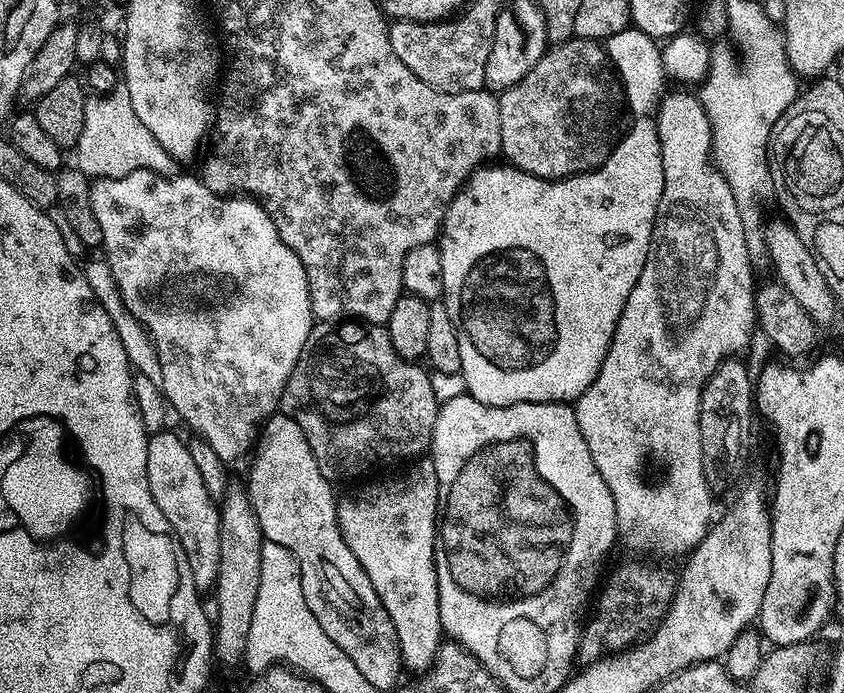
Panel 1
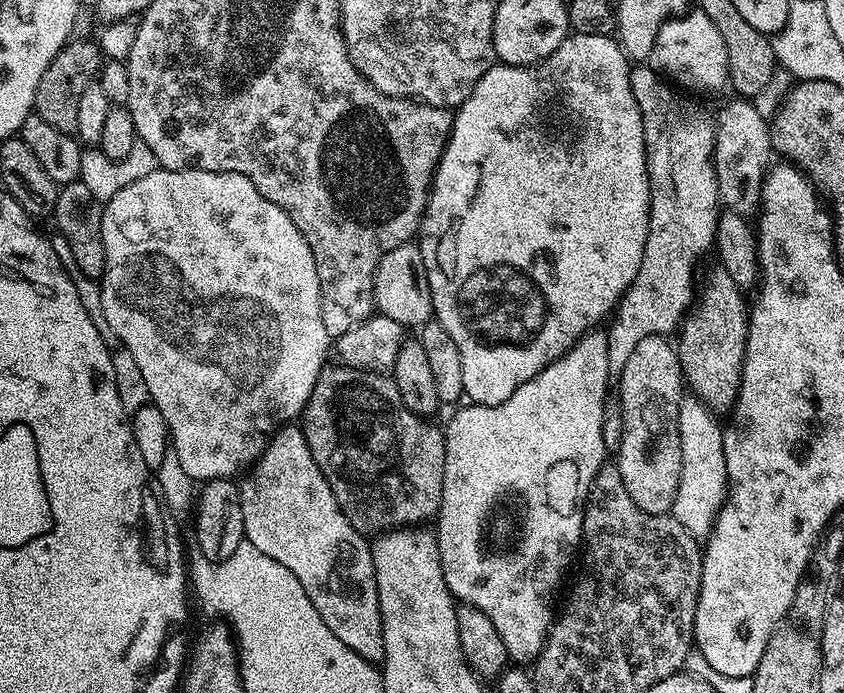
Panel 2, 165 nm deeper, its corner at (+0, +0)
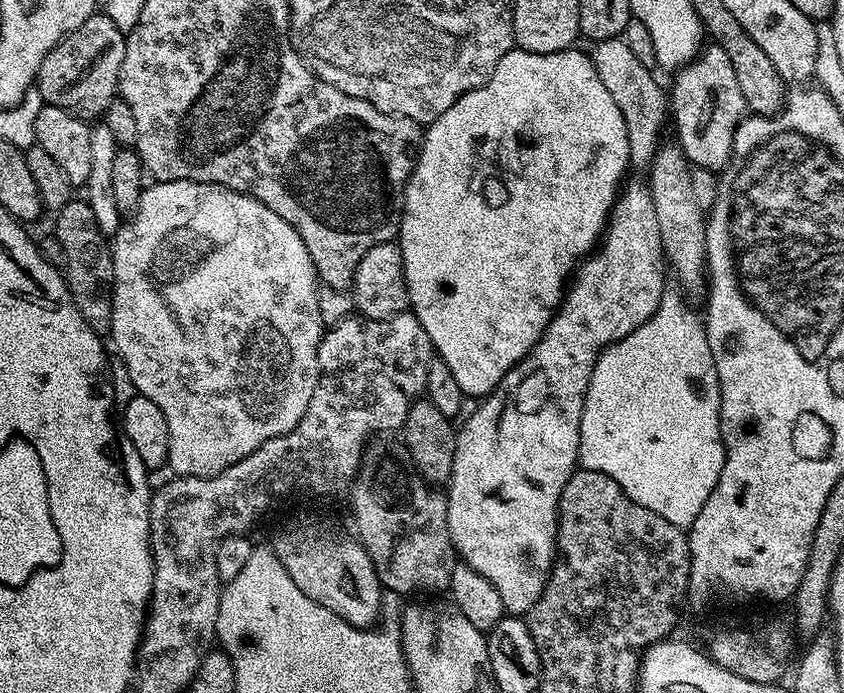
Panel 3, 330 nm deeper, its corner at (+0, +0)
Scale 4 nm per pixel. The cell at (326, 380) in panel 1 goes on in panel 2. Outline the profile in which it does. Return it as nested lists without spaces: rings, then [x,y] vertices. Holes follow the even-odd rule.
[[[325,367],[320,373],[302,413],[302,427],[314,462],[318,462],[318,470],[330,482],[330,490],[334,490],[334,498],[350,526],[362,534],[379,534],[401,526],[420,526],[431,516],[439,517],[446,470],[445,433],[408,409],[391,375],[335,367]]]

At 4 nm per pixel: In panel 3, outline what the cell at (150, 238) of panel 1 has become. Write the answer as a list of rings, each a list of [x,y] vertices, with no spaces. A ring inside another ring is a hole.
[[[193,180],[149,183],[143,189],[130,219],[132,221],[129,224],[128,221],[121,223],[110,244],[114,262],[110,340],[116,343],[115,355],[125,363],[137,393],[150,398],[166,418],[166,425],[169,427],[166,464],[173,468],[177,477],[213,476],[234,466],[234,462],[242,462],[242,458],[258,450],[262,442],[270,442],[270,438],[278,438],[294,430],[302,414],[306,414],[306,406],[310,406],[310,398],[320,380],[318,350],[322,335],[314,262],[310,258],[310,250],[306,250],[306,242],[298,238],[290,222],[278,218],[274,210],[270,210],[253,196],[236,192],[232,188],[223,188],[221,184],[203,184]]]

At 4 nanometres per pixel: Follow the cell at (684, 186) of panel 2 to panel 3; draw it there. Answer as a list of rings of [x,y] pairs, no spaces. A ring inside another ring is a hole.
[[[623,38],[614,40],[595,41],[591,49],[592,65],[594,70],[598,70],[598,78],[602,78],[602,83],[606,86],[606,91],[610,93],[610,98],[614,98],[614,103],[618,110],[622,110],[622,122],[626,122],[626,138],[630,146],[628,155],[633,169],[642,169],[649,163],[662,144],[660,139],[660,127],[670,116],[670,100],[660,89],[658,81],[652,77],[653,69],[649,65],[643,64],[626,46]]]

